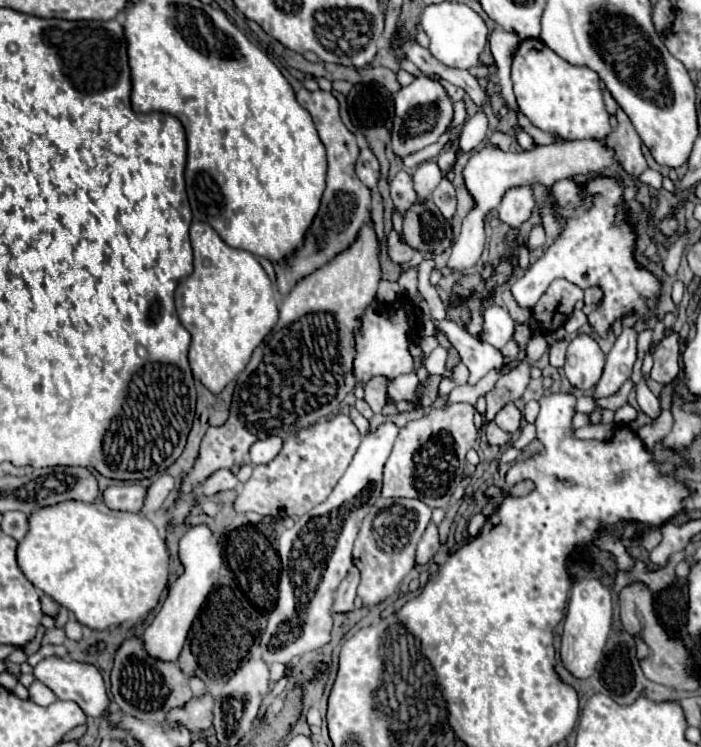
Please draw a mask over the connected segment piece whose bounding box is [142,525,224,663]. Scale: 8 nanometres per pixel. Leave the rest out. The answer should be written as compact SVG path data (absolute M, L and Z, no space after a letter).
M196 525L196 527L190 527L180 539L180 561L184 565L184 573L174 583L170 583L168 599L162 603L160 611L156 613L154 621L146 627L142 637L144 649L150 657L156 657L160 661L172 661L172 663L178 661L178 655L184 647L190 625L196 619L202 603L206 601L208 593L212 591L218 579L218 571L224 563L224 555L222 555L220 543L212 541L210 529L206 525Z

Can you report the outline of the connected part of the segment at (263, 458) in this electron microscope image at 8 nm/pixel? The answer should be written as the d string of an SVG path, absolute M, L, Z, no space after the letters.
M274 435L274 437L266 437L262 441L256 441L252 447L250 447L250 461L254 465L262 465L262 463L268 463L272 461L282 449L282 437Z

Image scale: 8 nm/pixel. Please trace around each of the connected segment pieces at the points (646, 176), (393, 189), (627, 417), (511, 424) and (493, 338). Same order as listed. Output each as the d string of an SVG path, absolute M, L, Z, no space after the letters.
M646 169L642 175L640 175L640 183L646 183L654 189L662 189L662 173L658 171L652 171L652 169Z
M398 171L396 177L390 181L390 195L394 201L394 207L404 213L414 201L416 201L416 191L412 177L406 171Z
M620 407L620 409L616 411L616 415L614 415L614 423L618 423L618 425L628 425L628 423L632 423L636 417L638 417L638 411L636 411L634 407Z
M508 403L506 407L502 407L502 409L498 411L494 423L496 423L500 429L508 431L508 433L516 433L516 431L520 429L520 419L522 419L522 415L520 415L518 407L516 407L514 403Z
M492 303L484 311L484 333L482 339L496 349L502 349L514 335L514 321L506 309Z

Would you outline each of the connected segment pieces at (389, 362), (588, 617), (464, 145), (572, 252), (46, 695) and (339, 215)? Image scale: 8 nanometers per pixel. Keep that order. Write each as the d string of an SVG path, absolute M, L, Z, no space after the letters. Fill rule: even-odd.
M402 301L388 303L384 311L366 309L364 315L358 319L358 331L356 331L356 355L354 355L354 377L358 385L366 385L372 377L386 377L394 379L400 375L414 373L414 359L410 355L412 345L412 331L416 331L416 311L408 311L408 307Z
M582 579L572 585L572 595L566 609L560 655L566 669L586 679L595 673L604 657L604 647L612 629L612 593L598 579Z
M480 109L472 119L468 119L462 127L462 137L460 137L460 153L470 153L476 147L480 147L480 143L486 139L486 131L488 131L488 119L486 113Z
M608 175L592 177L590 181L562 179L550 191L552 211L564 219L560 235L544 251L544 255L512 285L512 295L520 307L532 309L554 279L566 279L580 289L600 287L602 301L588 315L588 323L600 337L608 337L608 329L626 315L638 315L642 321L650 313L648 299L658 303L662 295L662 281L636 263L636 225L628 221L628 205L624 201L622 181Z
M34 681L28 691L30 691L30 701L34 701L36 705L44 705L46 707L46 705L52 705L56 701L56 695L52 693L52 689L48 689L40 681Z
M300 89L296 93L296 99L312 115L318 135L326 147L328 177L326 177L326 191L322 197L320 211L316 215L312 227L306 233L304 247L300 251L292 253L284 261L284 265L280 269L276 269L276 289L280 295L290 293L290 289L296 285L298 279L306 277L306 273L312 273L314 269L318 269L318 265L324 265L326 261L330 261L330 257L334 257L336 253L346 249L346 245L350 245L350 241L354 241L354 237L356 237L358 229L362 227L362 221L366 221L368 209L370 209L370 189L364 187L354 173L354 163L360 153L358 141L342 123L336 97L322 89L316 89L316 91ZM320 217L322 217L322 221L320 221Z

